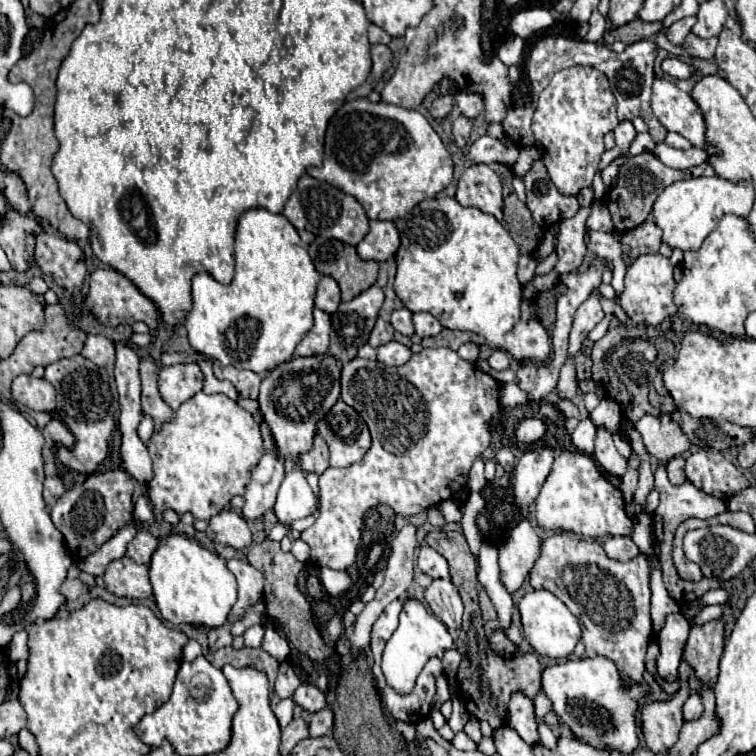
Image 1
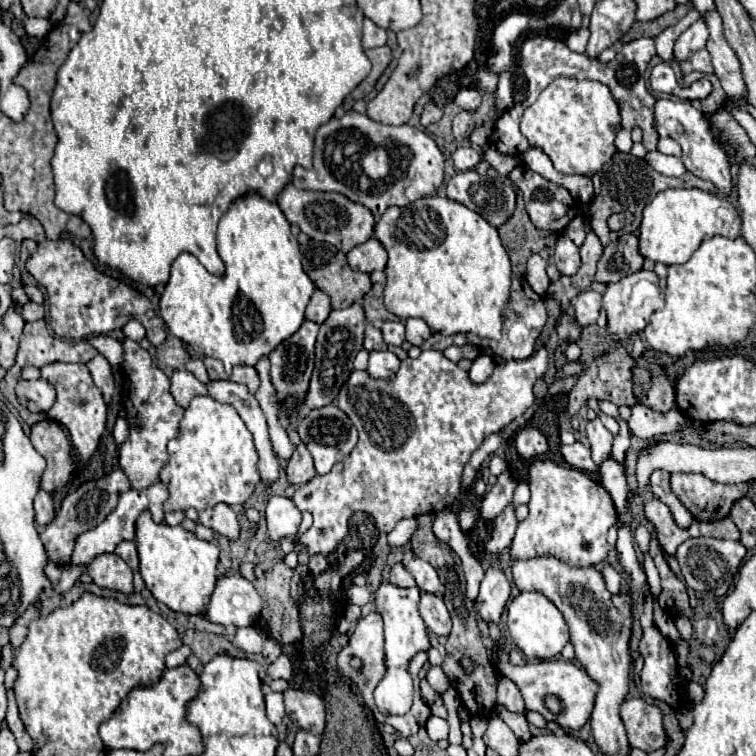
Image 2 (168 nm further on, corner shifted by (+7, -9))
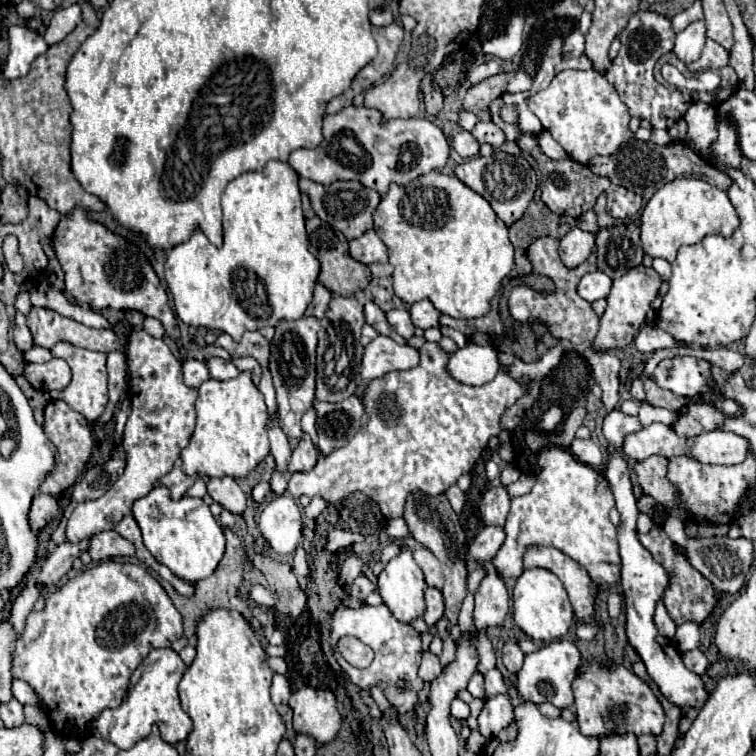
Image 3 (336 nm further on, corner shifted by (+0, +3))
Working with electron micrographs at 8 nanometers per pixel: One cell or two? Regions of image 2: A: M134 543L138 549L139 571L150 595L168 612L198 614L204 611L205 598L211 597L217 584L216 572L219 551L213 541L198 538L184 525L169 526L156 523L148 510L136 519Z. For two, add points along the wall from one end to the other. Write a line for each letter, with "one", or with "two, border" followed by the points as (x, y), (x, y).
A: one

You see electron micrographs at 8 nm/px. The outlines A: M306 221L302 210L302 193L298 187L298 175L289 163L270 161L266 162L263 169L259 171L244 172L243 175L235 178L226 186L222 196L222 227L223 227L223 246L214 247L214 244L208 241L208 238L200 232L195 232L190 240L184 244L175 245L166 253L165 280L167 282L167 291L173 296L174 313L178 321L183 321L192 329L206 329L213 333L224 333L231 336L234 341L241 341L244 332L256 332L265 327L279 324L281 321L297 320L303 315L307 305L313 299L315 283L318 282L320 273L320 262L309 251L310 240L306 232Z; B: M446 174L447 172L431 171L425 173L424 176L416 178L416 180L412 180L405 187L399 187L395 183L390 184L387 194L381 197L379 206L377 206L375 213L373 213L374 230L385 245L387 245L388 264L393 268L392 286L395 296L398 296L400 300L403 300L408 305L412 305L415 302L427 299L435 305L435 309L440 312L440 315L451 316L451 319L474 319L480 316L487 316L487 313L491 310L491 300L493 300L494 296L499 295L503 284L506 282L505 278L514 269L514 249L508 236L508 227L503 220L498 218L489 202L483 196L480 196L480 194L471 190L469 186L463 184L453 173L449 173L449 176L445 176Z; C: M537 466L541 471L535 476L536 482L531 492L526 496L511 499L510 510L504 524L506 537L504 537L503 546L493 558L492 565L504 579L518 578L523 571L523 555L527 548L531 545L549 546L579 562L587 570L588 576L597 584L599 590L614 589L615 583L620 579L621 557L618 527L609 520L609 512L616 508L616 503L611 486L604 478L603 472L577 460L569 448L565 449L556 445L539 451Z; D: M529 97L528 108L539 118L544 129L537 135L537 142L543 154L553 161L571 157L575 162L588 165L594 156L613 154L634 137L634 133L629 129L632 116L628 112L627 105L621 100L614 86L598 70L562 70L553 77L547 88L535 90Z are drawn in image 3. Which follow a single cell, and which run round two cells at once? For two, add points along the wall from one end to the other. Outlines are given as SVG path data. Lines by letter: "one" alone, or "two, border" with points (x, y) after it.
A: one
B: one
C: one
D: two, border (544, 128), (561, 146), (566, 156)

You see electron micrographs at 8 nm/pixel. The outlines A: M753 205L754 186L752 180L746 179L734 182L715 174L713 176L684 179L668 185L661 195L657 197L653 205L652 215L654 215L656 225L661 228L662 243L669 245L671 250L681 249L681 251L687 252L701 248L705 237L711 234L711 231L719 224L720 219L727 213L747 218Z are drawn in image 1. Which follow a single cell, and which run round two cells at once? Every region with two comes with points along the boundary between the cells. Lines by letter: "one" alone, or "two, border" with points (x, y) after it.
A: one

